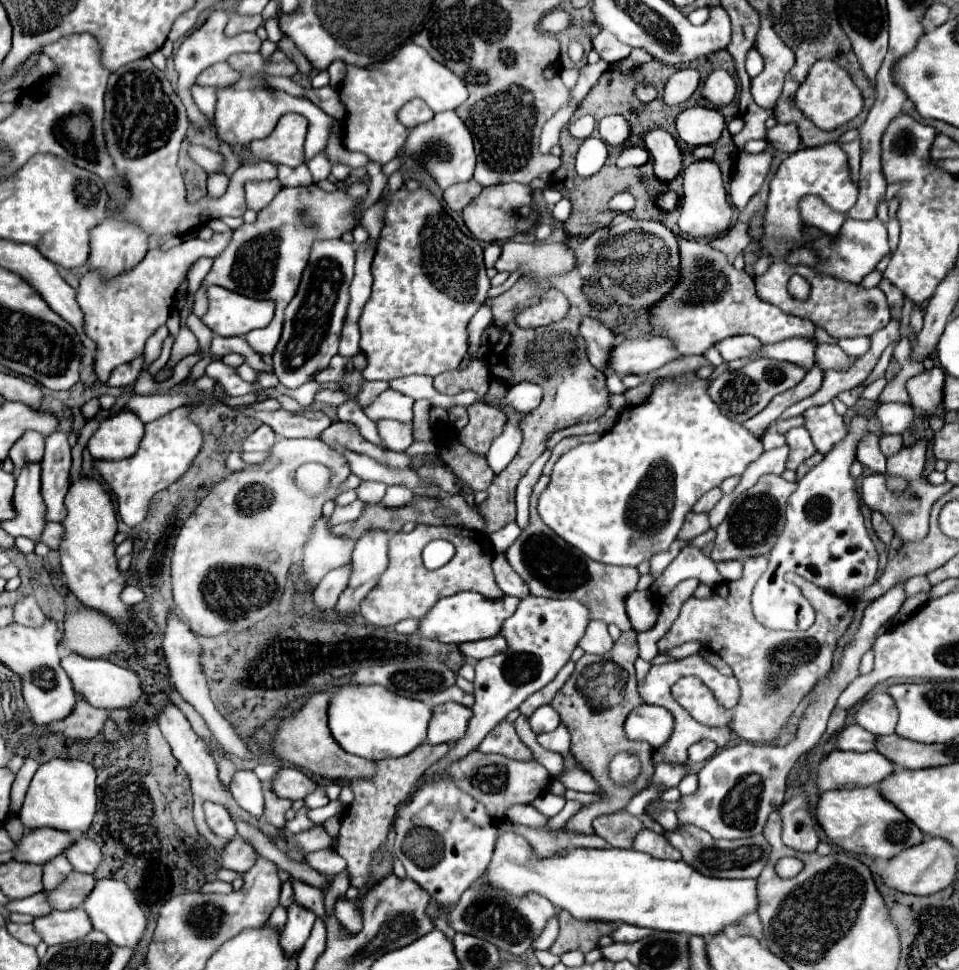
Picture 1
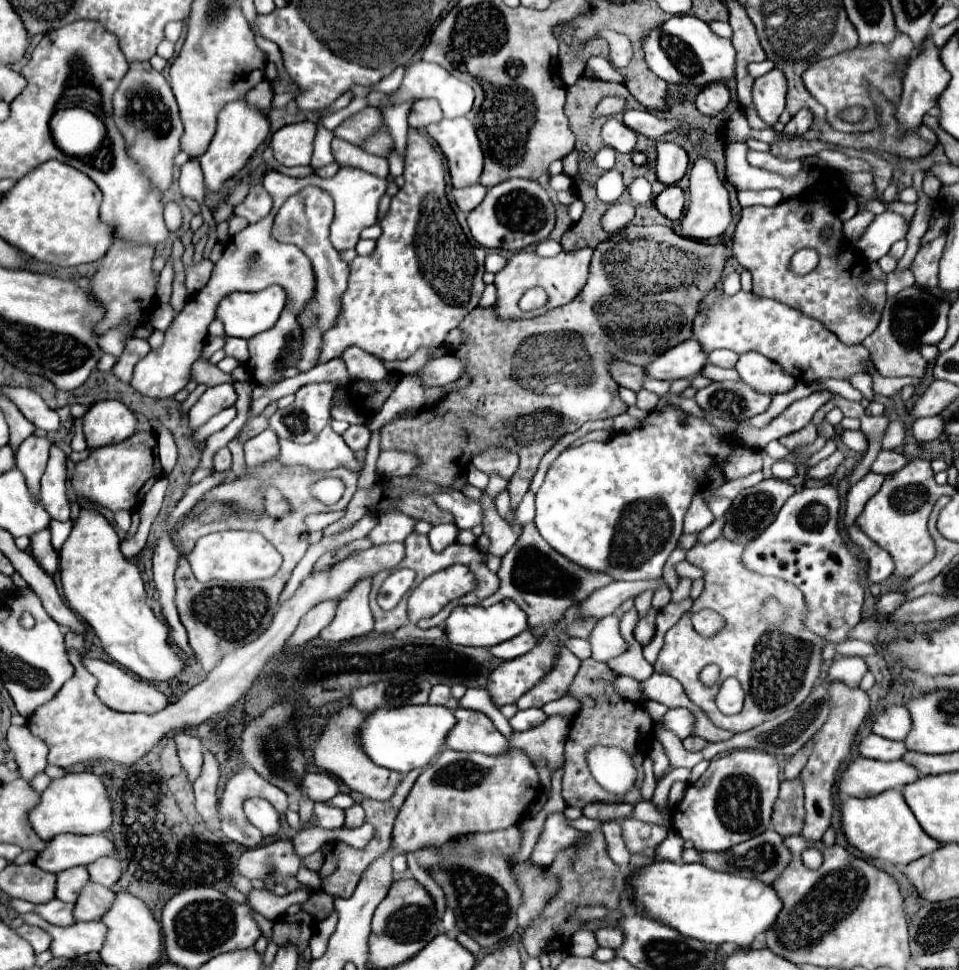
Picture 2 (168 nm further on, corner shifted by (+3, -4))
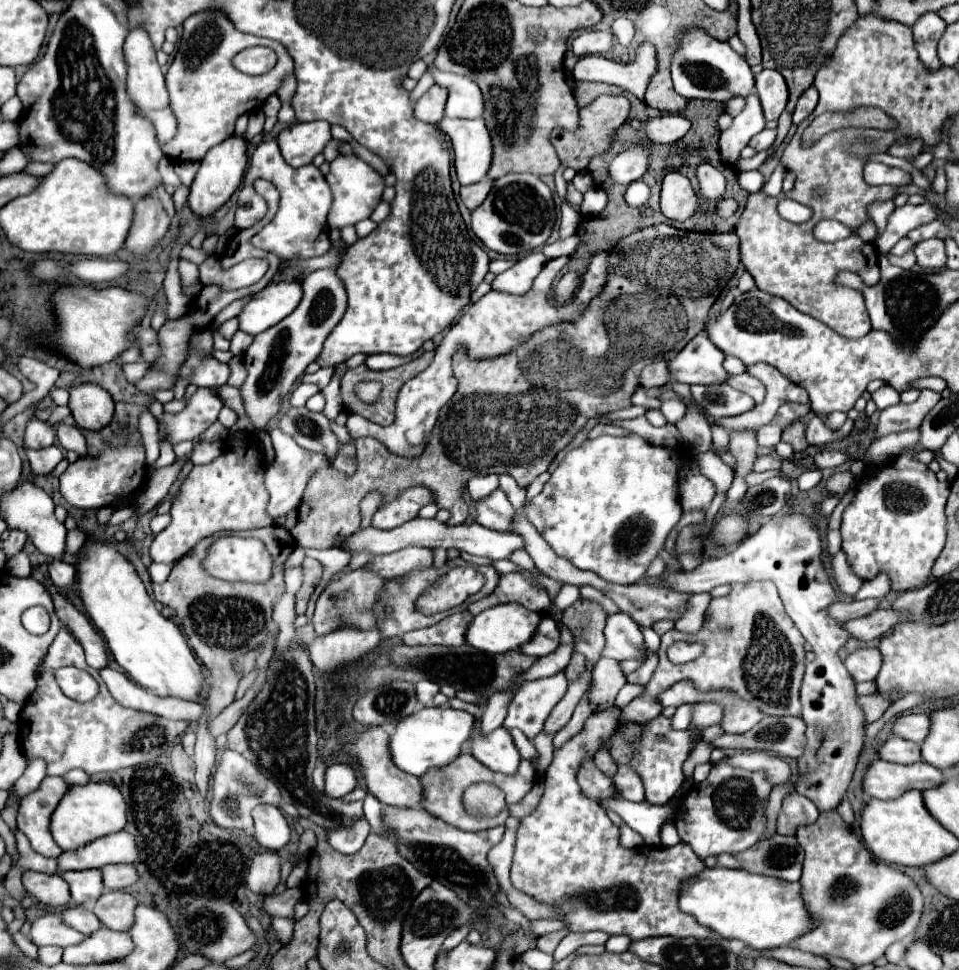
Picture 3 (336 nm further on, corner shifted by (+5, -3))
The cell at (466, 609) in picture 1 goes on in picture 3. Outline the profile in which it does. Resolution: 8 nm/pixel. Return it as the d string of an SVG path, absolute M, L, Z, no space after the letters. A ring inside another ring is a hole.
M501 603L501 605L489 607L489 609L485 609L485 611L481 611L479 615L473 617L473 621L467 627L465 641L471 647L475 647L479 651L485 651L485 653L511 651L511 649L517 649L519 645L527 643L533 637L533 633L535 633L541 619L543 619L541 613L527 611L519 603Z

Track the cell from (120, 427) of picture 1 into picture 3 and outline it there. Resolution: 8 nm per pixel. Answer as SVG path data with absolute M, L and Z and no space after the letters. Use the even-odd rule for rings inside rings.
M83 383L81 387L69 389L69 395L69 409L77 427L87 431L101 431L111 423L115 401L107 391L97 385Z

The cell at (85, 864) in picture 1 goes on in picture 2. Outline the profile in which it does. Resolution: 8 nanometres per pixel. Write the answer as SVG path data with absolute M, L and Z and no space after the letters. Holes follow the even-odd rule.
M105 856L105 860L97 860L97 864L89 864L87 870L89 870L93 882L103 884L107 888L111 888L121 878L119 860L113 856Z

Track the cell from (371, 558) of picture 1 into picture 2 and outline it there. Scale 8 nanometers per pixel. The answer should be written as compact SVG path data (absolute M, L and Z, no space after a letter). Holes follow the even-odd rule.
M361 580L361 584L357 584L351 592L345 594L345 598L337 604L335 618L319 634L323 642L345 642L373 632L369 590L371 580Z

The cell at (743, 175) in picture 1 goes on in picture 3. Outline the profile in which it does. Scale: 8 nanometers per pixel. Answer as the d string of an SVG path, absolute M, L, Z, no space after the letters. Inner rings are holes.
M779 165L769 180L763 186L763 193L767 195L767 197L777 197L779 193L782 192L782 183L785 174L785 168L782 165Z

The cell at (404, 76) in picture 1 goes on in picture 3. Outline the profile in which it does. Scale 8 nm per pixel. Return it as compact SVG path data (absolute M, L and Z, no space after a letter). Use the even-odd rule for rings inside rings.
M433 65L429 67L429 71L433 73L435 83L441 87L447 87L447 91L449 91L447 105L445 105L447 117L465 117L465 119L481 117L483 99L481 99L481 89L477 87L475 81L471 81L463 75L439 71Z

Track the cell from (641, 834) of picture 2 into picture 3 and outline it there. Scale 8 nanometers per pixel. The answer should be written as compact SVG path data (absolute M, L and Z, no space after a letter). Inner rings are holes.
M665 823L661 827L661 843L663 845L677 845L679 843L679 835L677 835L673 823Z

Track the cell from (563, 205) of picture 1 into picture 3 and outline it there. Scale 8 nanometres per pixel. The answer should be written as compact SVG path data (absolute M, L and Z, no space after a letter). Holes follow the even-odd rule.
M591 189L583 193L583 203L581 203L581 215L597 215L607 203L607 193L603 189Z

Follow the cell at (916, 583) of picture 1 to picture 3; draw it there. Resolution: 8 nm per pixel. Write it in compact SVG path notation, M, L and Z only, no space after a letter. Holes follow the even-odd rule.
M865 599L865 601L839 601L835 603L833 607L829 607L829 615L839 619L839 621L851 621L851 619L857 619L857 617L865 617L865 615L871 615L875 609L879 609L879 599Z

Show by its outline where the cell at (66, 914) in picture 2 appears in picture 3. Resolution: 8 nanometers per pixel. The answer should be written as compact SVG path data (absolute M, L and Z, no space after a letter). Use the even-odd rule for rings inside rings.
M83 905L67 907L59 913L59 917L63 919L63 923L67 923L69 927L77 929L83 935L91 935L93 931L97 931L101 927L101 921L91 913L91 909L83 907Z

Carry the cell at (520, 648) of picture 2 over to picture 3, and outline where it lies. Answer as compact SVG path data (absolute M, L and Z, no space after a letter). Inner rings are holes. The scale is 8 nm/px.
M547 615L543 617L543 623L539 623L535 635L531 637L531 643L527 643L527 647L519 647L519 651L531 657L543 657L553 653L557 647L559 647L559 629L555 621Z

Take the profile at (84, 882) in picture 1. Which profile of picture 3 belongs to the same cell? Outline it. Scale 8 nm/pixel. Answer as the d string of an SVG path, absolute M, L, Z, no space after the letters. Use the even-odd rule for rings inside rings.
M105 891L95 901L93 913L105 927L113 931L127 931L133 925L135 905L135 897L125 891Z

